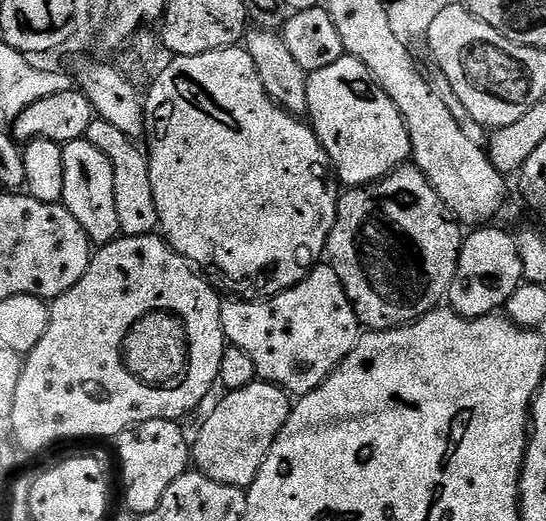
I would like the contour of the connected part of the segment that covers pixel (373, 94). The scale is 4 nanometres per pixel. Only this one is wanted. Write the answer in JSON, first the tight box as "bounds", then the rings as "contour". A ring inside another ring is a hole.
{"bounds":[308,54,411,188],"contour":[[[348,54],[324,69],[309,72],[308,122],[328,153],[331,168],[343,188],[377,183],[411,158],[410,134],[400,109],[392,105],[392,97],[380,89],[370,70]]]}

